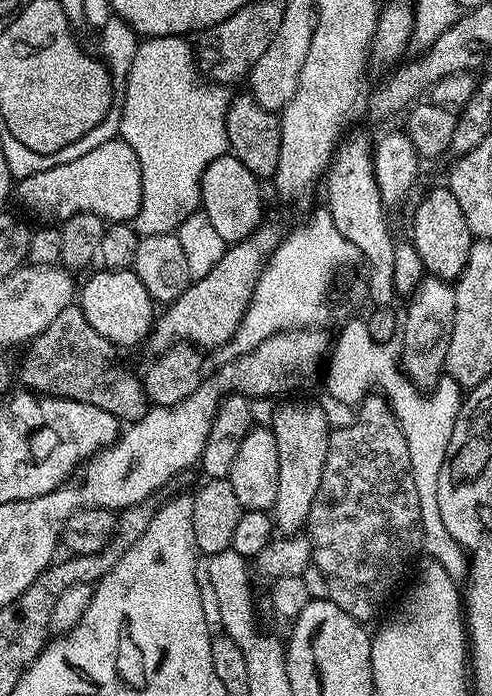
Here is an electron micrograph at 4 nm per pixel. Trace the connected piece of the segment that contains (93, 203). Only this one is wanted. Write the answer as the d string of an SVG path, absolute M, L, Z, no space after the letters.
M113 138L102 142L102 146L94 146L94 150L90 150L90 154L82 154L82 158L74 158L74 162L66 162L62 166L54 166L50 170L42 170L38 174L30 174L29 176L19 177L14 184L14 196L17 196L26 207L32 212L37 212L40 216L45 216L48 222L63 222L66 218L70 218L79 212L89 212L90 214L98 214L106 222L132 222L139 214L140 203L143 200L142 188L142 166L139 165L138 154L135 153L127 142L122 138Z

